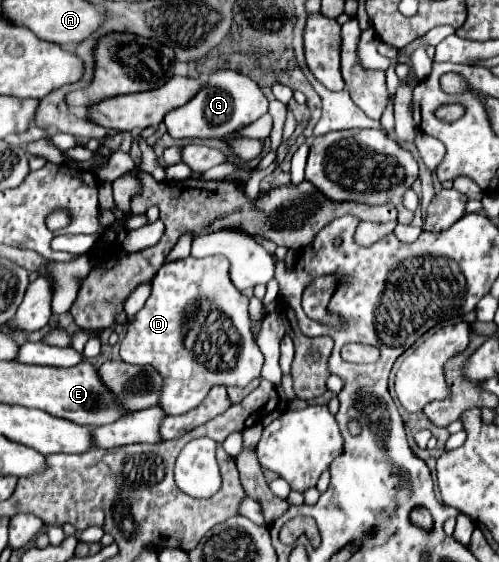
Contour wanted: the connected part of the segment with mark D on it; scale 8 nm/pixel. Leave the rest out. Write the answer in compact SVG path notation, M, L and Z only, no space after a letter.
M209 256L209 258L185 258L185 260L177 260L177 262L171 262L171 264L165 264L161 266L161 270L157 272L155 280L153 280L153 292L149 296L149 300L145 302L145 306L135 314L133 322L129 322L127 326L127 334L125 338L121 340L121 360L127 362L127 364L135 364L135 366L153 366L161 376L163 376L163 390L161 390L161 396L159 396L159 402L157 406L167 414L181 414L181 412L187 412L189 408L195 408L197 404L201 404L201 400L205 398L205 392L209 392L209 388L213 388L215 384L219 386L247 386L251 380L259 378L261 376L261 366L263 366L263 354L259 350L259 346L255 344L253 336L251 336L251 318L249 318L249 298L243 296L241 292L237 292L233 288L233 284L229 284L229 262L223 258L223 256Z

